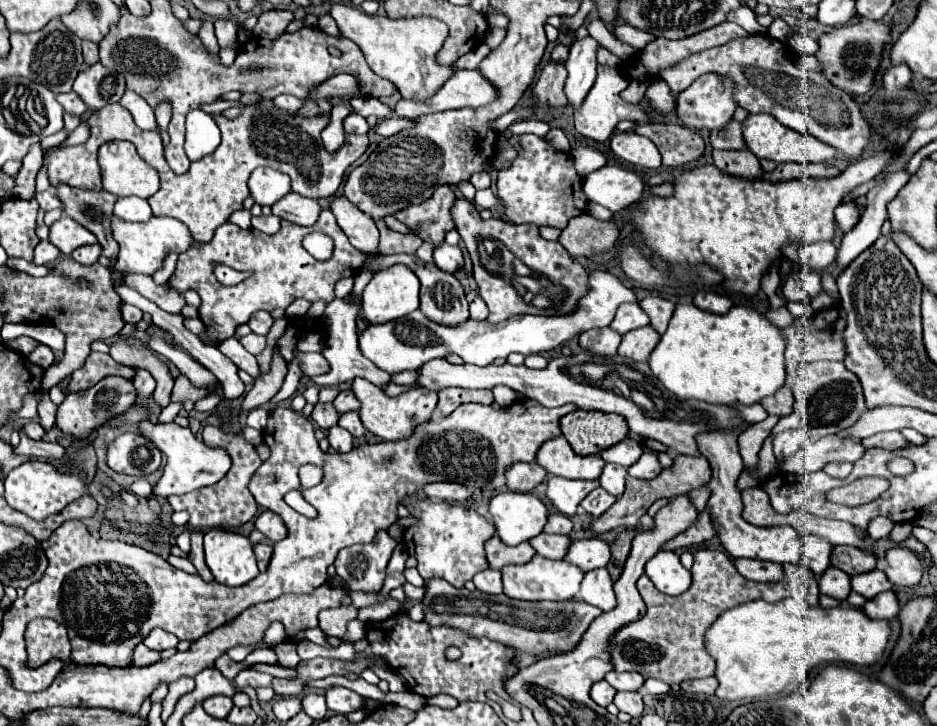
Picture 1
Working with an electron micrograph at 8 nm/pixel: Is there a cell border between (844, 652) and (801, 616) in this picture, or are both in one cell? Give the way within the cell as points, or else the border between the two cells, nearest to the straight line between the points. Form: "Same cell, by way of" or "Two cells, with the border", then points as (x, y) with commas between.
Same cell, by way of (830, 627)

